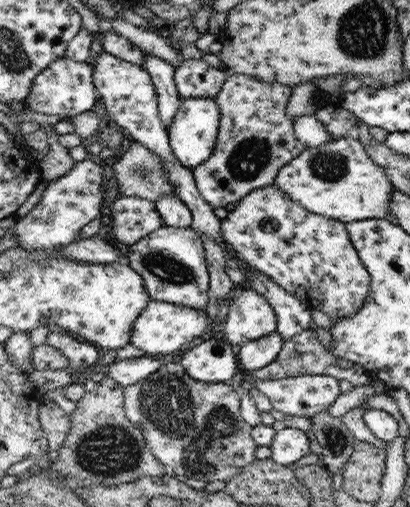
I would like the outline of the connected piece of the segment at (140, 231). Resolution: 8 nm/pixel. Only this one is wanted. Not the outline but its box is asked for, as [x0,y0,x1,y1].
[110,196,163,245]

